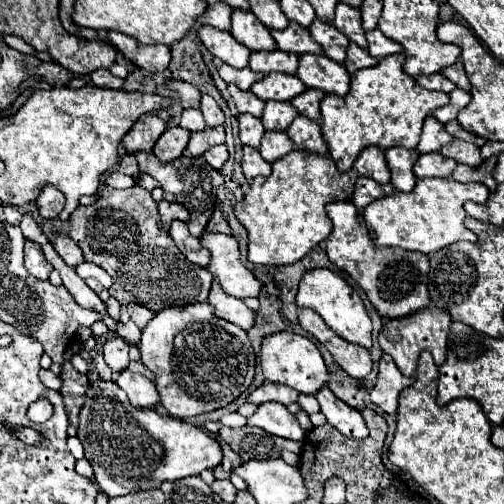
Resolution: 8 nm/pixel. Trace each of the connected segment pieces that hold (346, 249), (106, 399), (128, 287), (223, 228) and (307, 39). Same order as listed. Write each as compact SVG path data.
M351 201L329 203L327 215L333 221L333 231L327 237L327 249L325 249L329 261L359 283L359 287L367 293L367 299L373 303L373 307L381 317L399 319L429 305L427 255L391 247L377 249L369 239L361 213L355 209L355 205L351 205Z
M113 381L91 383L87 397L93 397L93 399L85 401L85 405L79 413L81 421L79 421L77 437L85 447L85 459L91 463L91 467L95 471L95 483L109 497L157 489L165 481L177 481L183 477L199 475L201 471L213 469L221 463L219 443L215 439L211 439L207 433L203 433L203 429L199 429L191 423L179 421L171 415L161 415L155 409L135 409L129 403L125 391Z
M133 185L131 189L117 191L113 187L103 187L101 199L89 207L77 207L69 217L69 237L81 247L87 261L93 261L101 265L113 279L113 287L109 293L121 303L141 303L143 307L151 311L161 311L165 307L173 305L191 305L201 303L207 299L209 287L211 287L211 273L203 267L197 267L189 263L183 253L173 245L173 239L169 233L161 227L159 213L157 213L157 201L151 197L149 191L145 191L139 185Z
M215 211L215 213L213 213L211 221L207 223L207 231L213 231L213 233L231 233L231 229L229 229L227 221L223 219L221 211Z
M289 23L287 29L273 31L271 35L277 41L277 49L281 49L281 51L297 53L297 55L303 55L303 53L319 55L321 53L321 45L313 41L313 37L309 35L309 29L297 25L297 23Z

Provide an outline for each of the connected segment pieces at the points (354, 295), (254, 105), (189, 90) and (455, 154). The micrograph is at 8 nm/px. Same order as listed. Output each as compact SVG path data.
M313 269L307 271L299 283L297 291L297 307L309 307L317 311L323 321L333 329L339 337L347 339L349 343L359 343L361 347L371 347L371 319L365 311L365 305L359 297L359 293L347 285L343 277L329 269Z
M229 85L229 93L231 93L239 113L251 113L253 117L261 117L265 101L257 99L251 91L239 91L235 85Z
M165 81L165 85L169 91L177 91L183 107L199 107L201 93L193 85L187 85L185 81Z
M453 139L449 145L445 145L441 149L441 153L445 157L455 159L457 163L465 163L465 165L471 165L471 167L477 167L479 163L483 163L483 159L479 155L479 147L475 143L465 143L461 139Z

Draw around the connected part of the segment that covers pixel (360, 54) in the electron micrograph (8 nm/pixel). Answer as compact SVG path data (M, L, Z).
M349 43L349 47L347 47L347 59L345 59L343 65L345 65L345 69L353 75L353 73L359 71L359 69L367 69L367 67L377 65L377 59L371 57L371 55L367 53L367 49L361 49L361 47L357 47L355 43Z

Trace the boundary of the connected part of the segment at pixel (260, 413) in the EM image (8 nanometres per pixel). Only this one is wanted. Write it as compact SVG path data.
M275 401L261 403L255 409L255 413L247 419L247 425L261 427L263 431L283 437L283 439L293 439L293 441L305 439L305 429L301 429L295 415L289 413L285 405L279 405Z

